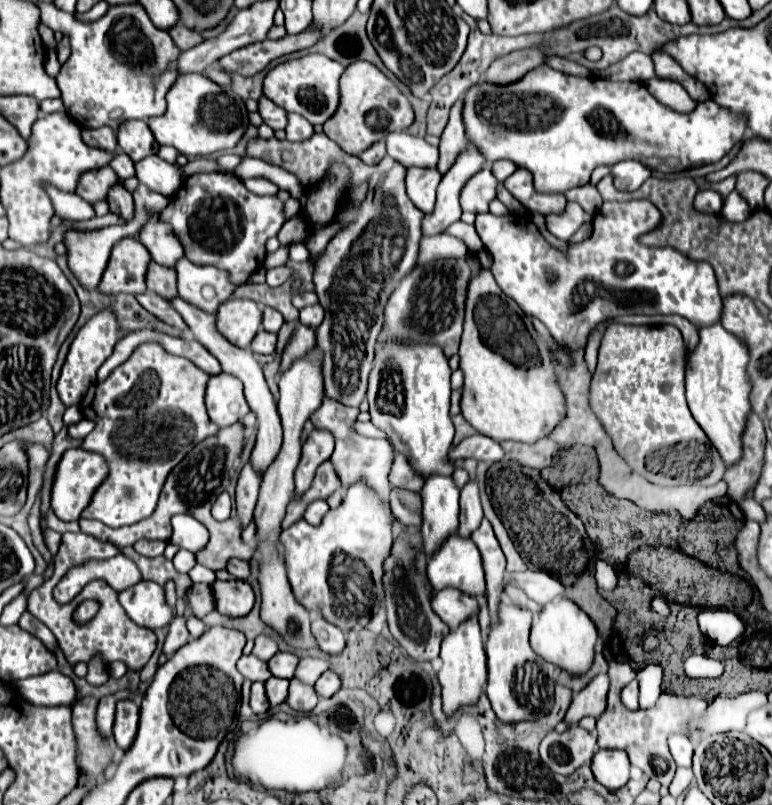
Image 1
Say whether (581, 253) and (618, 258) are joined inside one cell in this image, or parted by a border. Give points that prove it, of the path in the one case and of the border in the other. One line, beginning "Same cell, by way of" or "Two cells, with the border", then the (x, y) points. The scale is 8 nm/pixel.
Same cell, by way of (601, 249)

